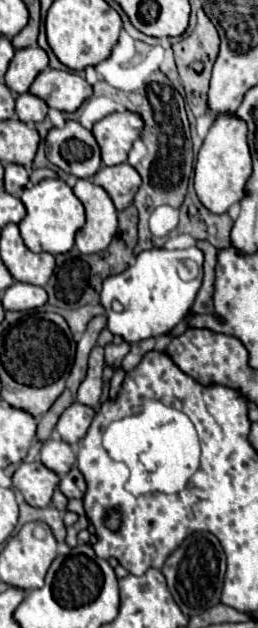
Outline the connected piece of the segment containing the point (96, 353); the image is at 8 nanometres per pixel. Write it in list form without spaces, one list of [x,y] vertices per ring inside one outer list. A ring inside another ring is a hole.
[[[94,346],[88,360],[88,374],[78,388],[76,400],[90,408],[96,408],[102,394],[102,370],[104,370],[104,348]]]

